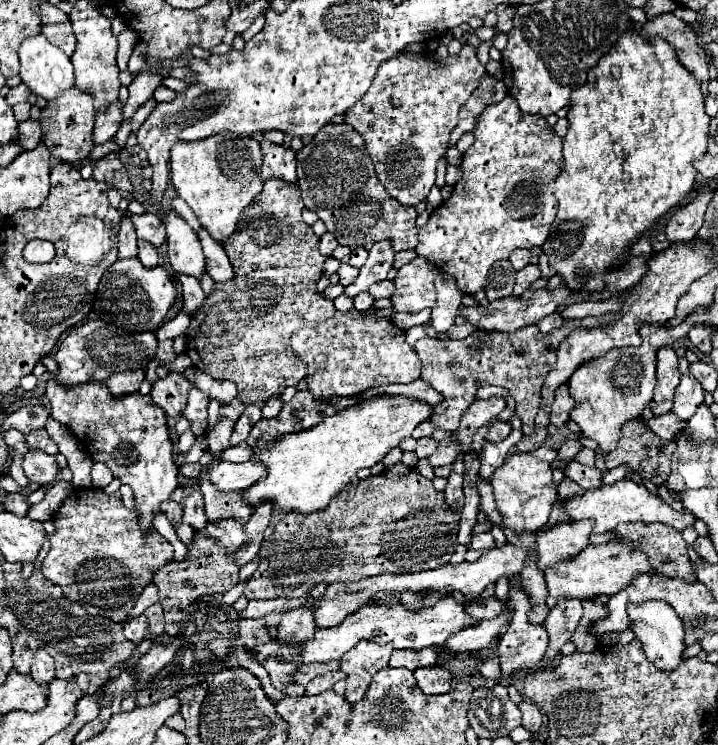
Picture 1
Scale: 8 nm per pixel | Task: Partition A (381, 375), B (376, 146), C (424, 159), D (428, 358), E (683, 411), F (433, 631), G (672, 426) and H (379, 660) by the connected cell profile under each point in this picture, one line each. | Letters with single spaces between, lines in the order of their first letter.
A
B C
D
E
F
G
H

